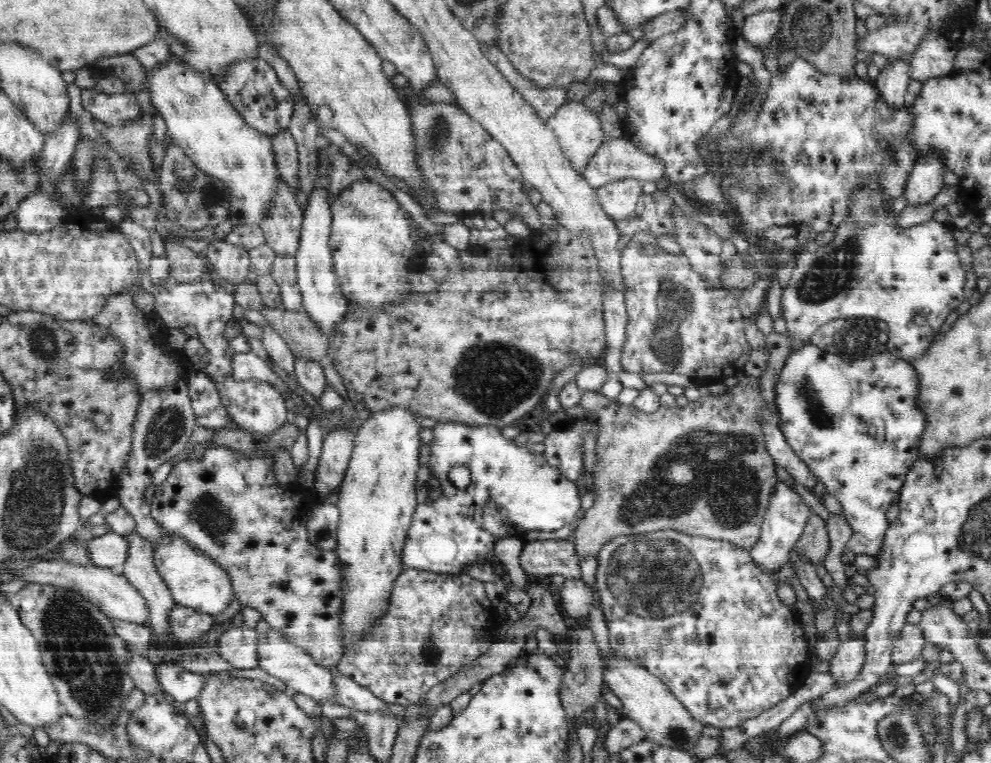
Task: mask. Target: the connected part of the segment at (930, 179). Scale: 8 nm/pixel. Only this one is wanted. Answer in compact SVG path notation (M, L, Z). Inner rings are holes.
M942 158L917 159L905 186L908 205L930 202L943 188L942 173L947 166Z

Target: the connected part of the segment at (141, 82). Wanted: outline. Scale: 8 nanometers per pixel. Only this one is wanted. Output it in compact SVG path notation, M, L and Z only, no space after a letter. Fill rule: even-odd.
M112 56L96 60L87 68L96 76L114 76L126 85L127 92L146 90L145 68L134 56Z

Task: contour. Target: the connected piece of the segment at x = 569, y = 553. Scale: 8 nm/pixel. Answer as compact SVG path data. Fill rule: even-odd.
M531 538L524 543L519 562L526 574L533 574L539 580L548 579L555 574L561 574L566 579L578 579L582 576L576 547L574 547L574 543L568 540L534 541Z

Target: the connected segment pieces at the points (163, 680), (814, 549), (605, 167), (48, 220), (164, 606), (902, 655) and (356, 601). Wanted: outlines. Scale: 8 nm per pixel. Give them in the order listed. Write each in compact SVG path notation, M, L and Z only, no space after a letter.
M176 664L158 666L155 675L161 684L161 689L180 704L185 705L188 700L197 698L203 689L201 674L188 672Z
M811 513L805 532L802 534L795 548L797 553L801 554L805 560L814 565L822 564L826 558L826 554L830 548L829 532L823 520L819 515Z
M607 138L596 151L596 154L590 159L588 169L584 176L588 183L594 188L602 188L608 182L622 180L625 178L637 178L644 182L661 182L665 178L664 163L658 156L652 156L642 152L634 143L628 139Z
M39 191L20 204L15 216L17 228L28 234L42 234L69 218L58 202Z
M136 531L126 535L128 541L128 552L126 560L123 562L123 574L132 583L132 586L138 590L138 593L144 598L148 609L150 609L150 624L152 624L152 632L158 632L158 636L166 636L169 629L169 615L172 608L177 605L170 593L170 588L163 583L163 578L159 575L155 565L152 563L153 545L144 538L141 538Z
M906 623L900 632L900 636L894 640L892 651L892 664L903 664L914 660L916 656L926 650L928 645L922 635L922 629L916 624Z
M393 407L392 410L376 412L371 414L366 420L363 420L362 426L358 428L355 439L352 457L349 462L349 470L345 473L344 483L341 485L338 498L339 524L337 530L338 545L335 548L335 556L341 562L342 569L342 612L339 613L341 640L343 640L343 649L352 650L354 646L359 646L370 634L372 628L376 626L384 614L388 611L390 600L393 595L394 583L397 582L398 576L402 574L405 565L402 564L402 550L404 550L406 538L409 536L409 529L413 522L414 511L418 508L417 500L417 472L420 470L420 458L418 448L420 448L420 431L423 429L418 423L418 418L411 414L410 411L403 410L402 407Z

